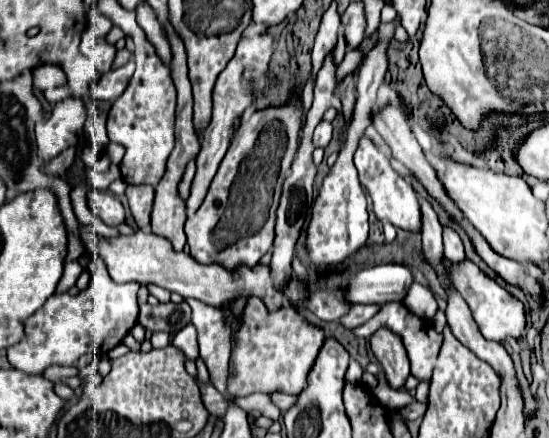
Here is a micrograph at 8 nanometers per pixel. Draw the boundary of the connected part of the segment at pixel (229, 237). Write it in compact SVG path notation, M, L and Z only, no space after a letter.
M298 87L292 99L278 107L256 109L244 117L234 133L232 145L198 211L186 221L190 255L200 263L222 263L226 269L238 265L254 267L274 245L274 223L282 183L298 151L304 105Z

